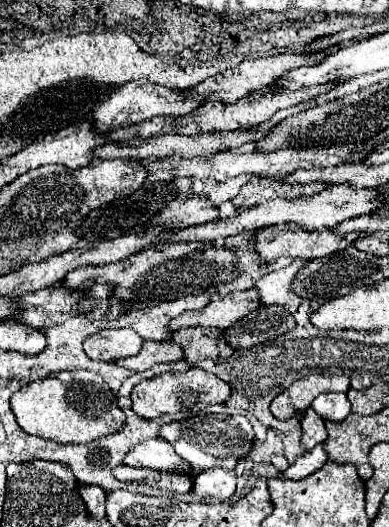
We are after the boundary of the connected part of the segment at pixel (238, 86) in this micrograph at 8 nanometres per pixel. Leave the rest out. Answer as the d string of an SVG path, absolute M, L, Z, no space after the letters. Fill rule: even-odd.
M324 50L324 52L304 52L304 54L290 54L290 52L286 52L286 54L276 54L276 56L270 56L270 58L246 60L242 64L238 64L236 68L224 70L218 76L212 76L212 78L204 80L196 88L188 90L188 94L202 94L208 100L218 98L222 102L236 102L236 100L252 94L252 92L258 92L258 90L264 90L264 88L272 86L280 76L284 76L290 70L296 70L300 66L316 66L316 62L322 62L328 54L330 54L330 50Z

